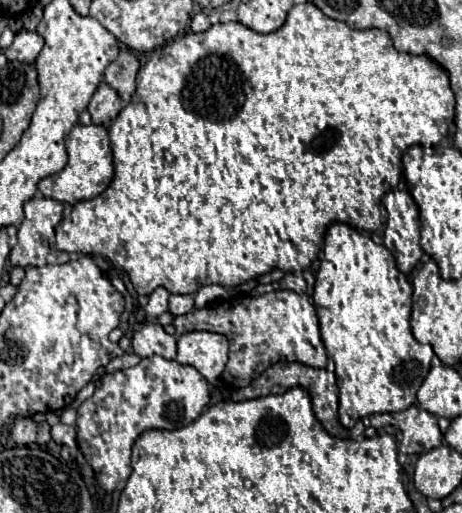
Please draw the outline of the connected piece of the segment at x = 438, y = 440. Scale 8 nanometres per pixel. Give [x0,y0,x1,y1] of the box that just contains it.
[371,405,443,453]

